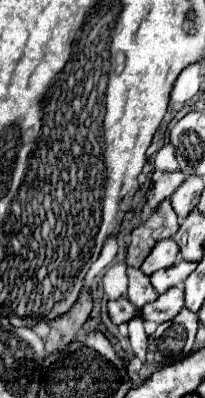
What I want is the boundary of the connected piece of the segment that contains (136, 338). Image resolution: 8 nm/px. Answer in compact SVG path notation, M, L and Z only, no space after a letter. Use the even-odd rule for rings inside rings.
M133 316L129 320L129 342L131 342L131 348L133 352L145 360L145 354L147 354L147 334L145 334L145 328L143 328L143 318L141 316Z

